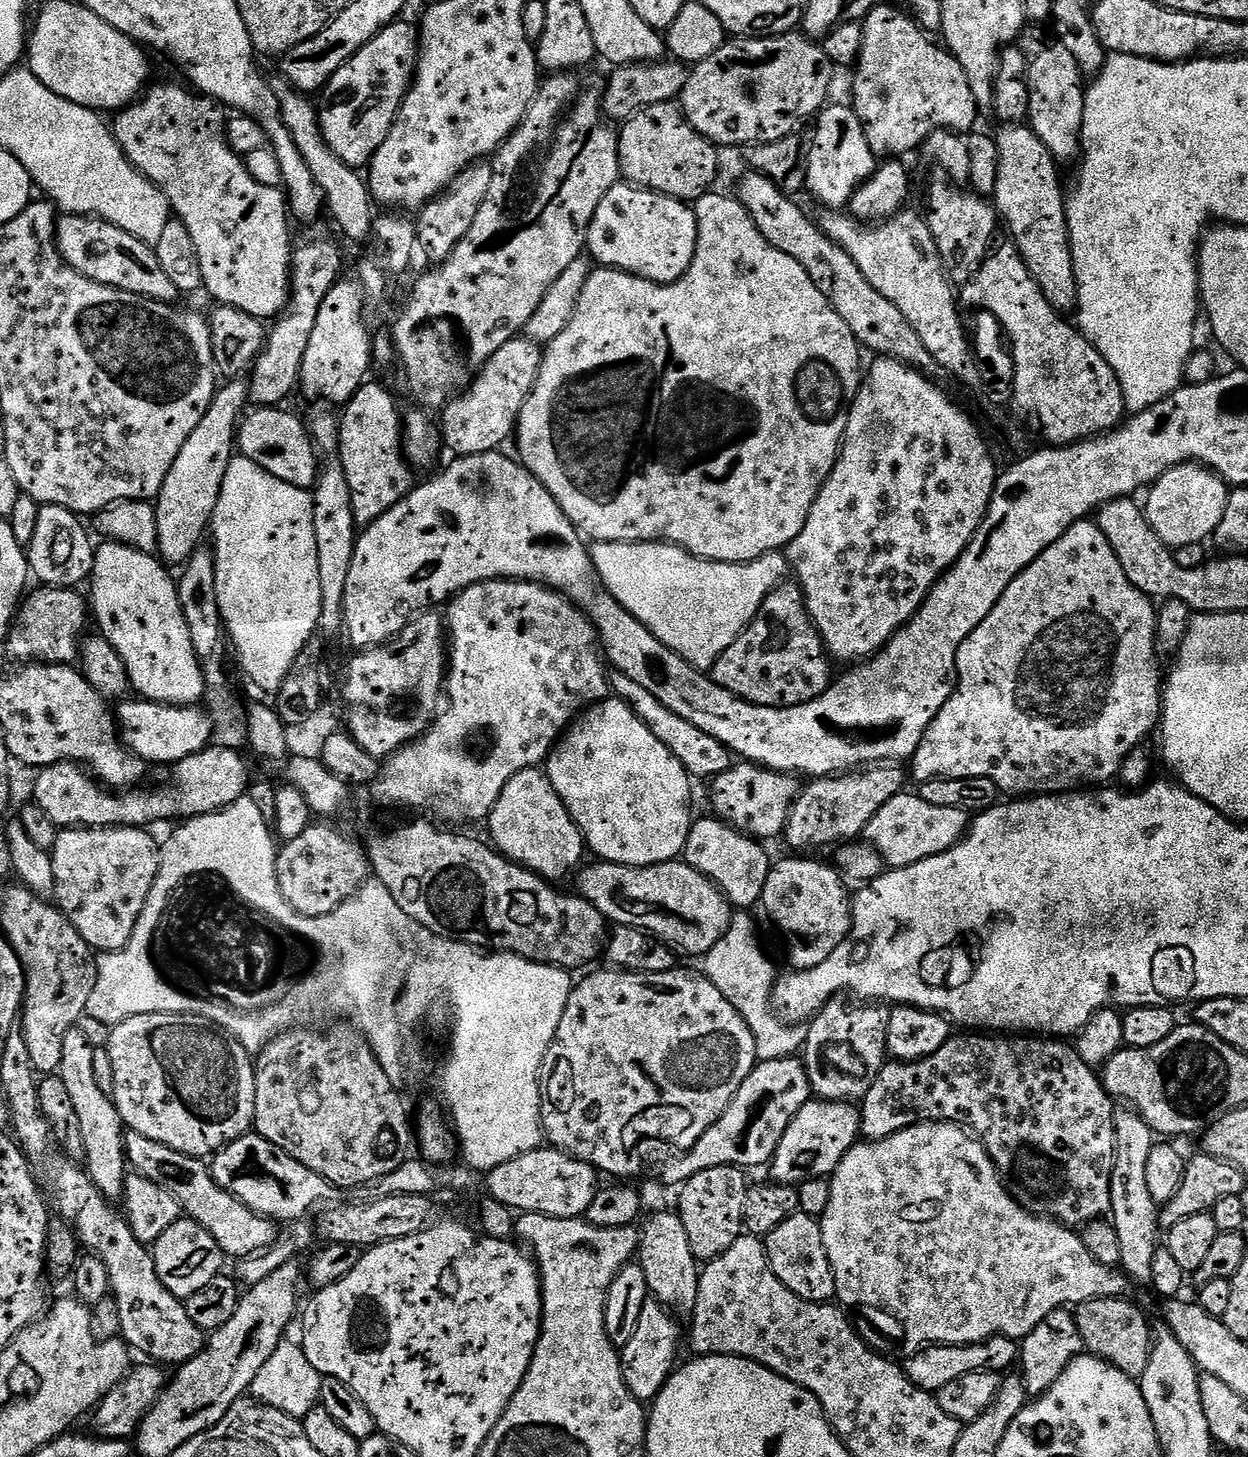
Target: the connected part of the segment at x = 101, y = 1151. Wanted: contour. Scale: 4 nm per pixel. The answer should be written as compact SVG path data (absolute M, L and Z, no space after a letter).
M79 1026L72 1028L70 1034L66 1034L62 1042L62 1066L58 1075L62 1082L66 1082L66 1091L70 1093L70 1099L74 1106L74 1114L78 1114L78 1130L80 1131L80 1147L82 1149L83 1167L86 1169L88 1177L98 1186L98 1190L109 1202L116 1202L124 1195L124 1178L126 1175L126 1157L124 1155L124 1138L126 1129L124 1120L118 1114L116 1101L109 1093L99 1089L98 1082L94 1079L94 1050L97 1045L86 1038L86 1034Z

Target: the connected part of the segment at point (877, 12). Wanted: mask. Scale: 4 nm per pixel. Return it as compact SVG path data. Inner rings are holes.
M880 2L864 17L862 54L852 80L850 104L864 123L870 150L878 158L917 151L930 134L943 128L968 134L977 127L978 109L966 70L947 47L927 38L924 29L901 8Z

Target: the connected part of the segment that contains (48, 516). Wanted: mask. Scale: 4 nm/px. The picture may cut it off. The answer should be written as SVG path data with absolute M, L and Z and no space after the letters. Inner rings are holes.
M45 504L38 514L38 527L34 530L34 538L26 546L28 567L31 575L40 579L41 585L49 588L71 588L75 589L89 579L92 567L96 561L94 543L88 537L84 524L79 515L53 504Z

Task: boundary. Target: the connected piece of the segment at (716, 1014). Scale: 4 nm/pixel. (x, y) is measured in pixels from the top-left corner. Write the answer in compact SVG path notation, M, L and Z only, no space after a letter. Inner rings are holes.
M607 970L608 972L592 972L584 981L573 987L570 998L566 1002L566 1010L562 1014L562 1022L558 1022L556 1036L544 1056L544 1065L540 1067L540 1122L546 1133L546 1140L551 1147L560 1148L563 1152L585 1160L597 1173L609 1172L612 1178L628 1178L636 1176L644 1168L644 1160L636 1156L640 1144L648 1144L653 1140L656 1144L669 1144L672 1150L687 1150L722 1118L726 1106L738 1094L738 1086L746 1082L746 1078L756 1068L758 1059L755 1052L754 1036L750 1026L743 1020L742 1014L734 1008L707 977L696 972L680 972L673 970L662 974L649 972L625 972L623 970Z

